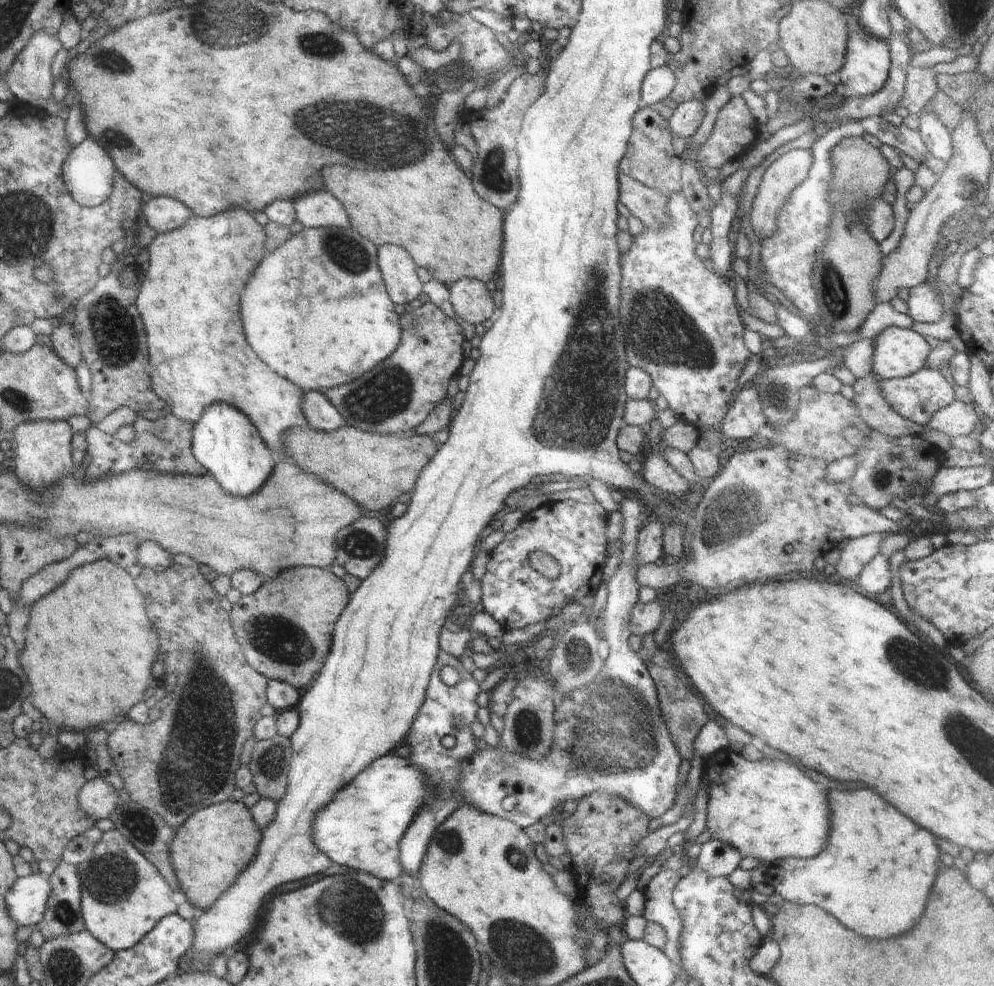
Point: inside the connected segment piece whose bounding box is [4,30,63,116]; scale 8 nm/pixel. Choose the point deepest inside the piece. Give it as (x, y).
(29, 78)

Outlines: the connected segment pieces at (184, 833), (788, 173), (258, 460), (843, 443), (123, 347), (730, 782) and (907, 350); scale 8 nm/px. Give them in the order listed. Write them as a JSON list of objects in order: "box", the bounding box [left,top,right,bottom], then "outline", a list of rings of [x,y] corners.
[{"box":[168,799,263,912],"outline":[[[232,799],[210,804],[189,816],[178,828],[170,842],[168,854],[178,878],[180,891],[197,912],[210,910],[214,902],[236,882],[234,878],[252,862],[263,831],[254,822],[252,813],[242,801]]]},{"box":[750,141,812,242],"outline":[[[803,141],[788,146],[788,152],[782,154],[780,158],[776,158],[776,160],[764,170],[762,180],[760,180],[760,188],[758,188],[758,193],[753,198],[752,214],[750,214],[750,226],[752,226],[754,234],[758,236],[758,242],[774,228],[774,224],[772,224],[772,214],[774,214],[776,208],[788,198],[788,194],[792,192],[792,188],[796,188],[798,184],[802,184],[802,182],[806,180],[812,161],[812,153],[808,142]]]},{"box":[192,402,274,496],"outline":[[[216,402],[210,408],[206,406],[200,420],[194,425],[192,452],[196,460],[206,468],[207,474],[220,484],[220,488],[234,496],[254,494],[274,470],[274,458],[246,414],[222,402]]]},{"box":[772,388,872,462],"outline":[[[802,388],[800,392],[800,408],[796,408],[796,416],[786,422],[784,428],[780,430],[772,430],[776,432],[772,440],[780,446],[784,446],[794,452],[794,454],[800,454],[800,456],[809,456],[812,458],[820,458],[824,462],[834,462],[841,458],[854,455],[856,446],[848,443],[844,436],[842,436],[842,430],[848,428],[848,426],[855,425],[864,436],[864,442],[862,446],[866,446],[872,430],[868,432],[868,424],[866,424],[861,418],[858,412],[858,408],[853,401],[846,399],[841,393],[822,394],[814,388]]]},{"box":[72,262,166,424],"outline":[[[113,262],[110,272],[102,277],[88,294],[76,302],[72,318],[73,329],[80,343],[83,356],[91,373],[90,418],[97,424],[112,411],[127,406],[136,413],[144,410],[166,407],[151,386],[149,374],[152,372],[146,350],[146,330],[144,320],[136,310],[136,286],[124,286],[120,282],[120,272],[124,270],[122,262]]]},{"box":[703,750,830,862],"outline":[[[732,750],[714,758],[707,757],[703,763],[704,780],[707,781],[705,790],[708,794],[705,831],[710,834],[710,840],[726,842],[743,857],[758,858],[764,862],[776,862],[776,858],[786,856],[810,858],[822,850],[822,844],[818,842],[822,842],[822,834],[828,836],[830,826],[826,794],[820,794],[816,790],[816,782],[806,778],[794,764],[772,758],[750,761]]]},{"box":[872,326,931,379],"outline":[[[889,326],[874,338],[872,370],[884,379],[914,374],[927,364],[931,347],[912,329]]]}]

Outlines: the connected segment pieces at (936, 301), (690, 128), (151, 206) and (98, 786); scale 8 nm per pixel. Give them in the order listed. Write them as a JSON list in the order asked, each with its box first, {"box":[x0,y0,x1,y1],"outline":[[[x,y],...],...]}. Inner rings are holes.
[{"box":[908,284,946,322],"outline":[[[927,284],[910,289],[908,296],[909,315],[916,322],[939,322],[946,311],[941,299],[941,294]]]},{"box":[669,100,705,139],"outline":[[[687,100],[677,105],[669,120],[673,138],[690,139],[705,115],[705,100]]]},{"box":[145,196,192,234],"outline":[[[154,196],[150,198],[150,202],[146,202],[146,216],[145,224],[150,222],[150,228],[158,230],[160,234],[166,230],[166,232],[172,232],[176,228],[182,228],[190,216],[192,216],[192,210],[182,204],[180,200],[174,200],[174,198],[164,198],[164,196]]]},{"box":[78,776,120,820],"outline":[[[100,776],[87,780],[78,793],[78,806],[94,820],[111,817],[120,803],[118,792]]]}]

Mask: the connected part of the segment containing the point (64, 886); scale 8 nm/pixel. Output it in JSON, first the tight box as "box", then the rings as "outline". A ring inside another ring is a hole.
{"box":[38,861,85,940],"outline":[[[58,861],[54,872],[49,876],[50,897],[45,910],[45,917],[38,922],[38,930],[45,940],[54,936],[66,936],[82,932],[85,922],[81,913],[80,878],[77,866]]]}

